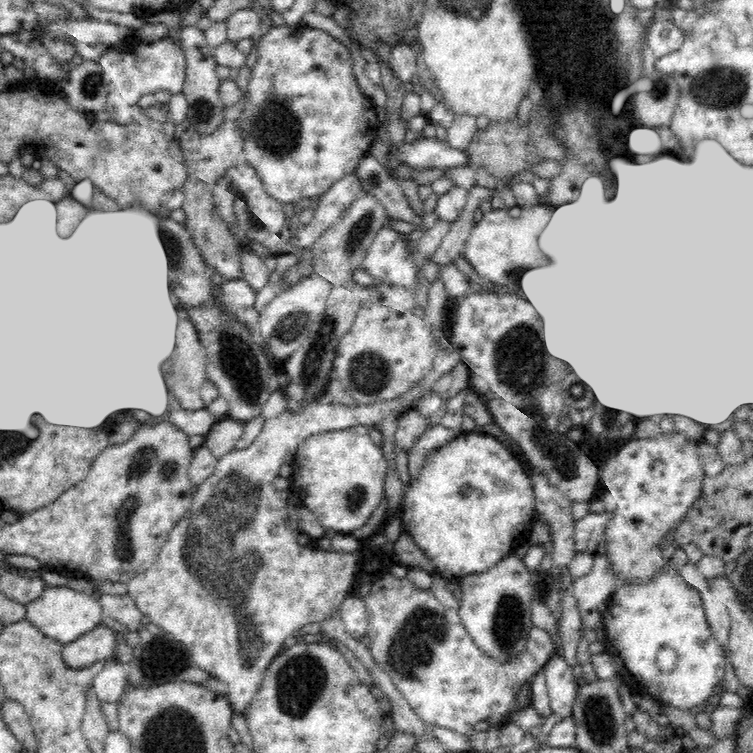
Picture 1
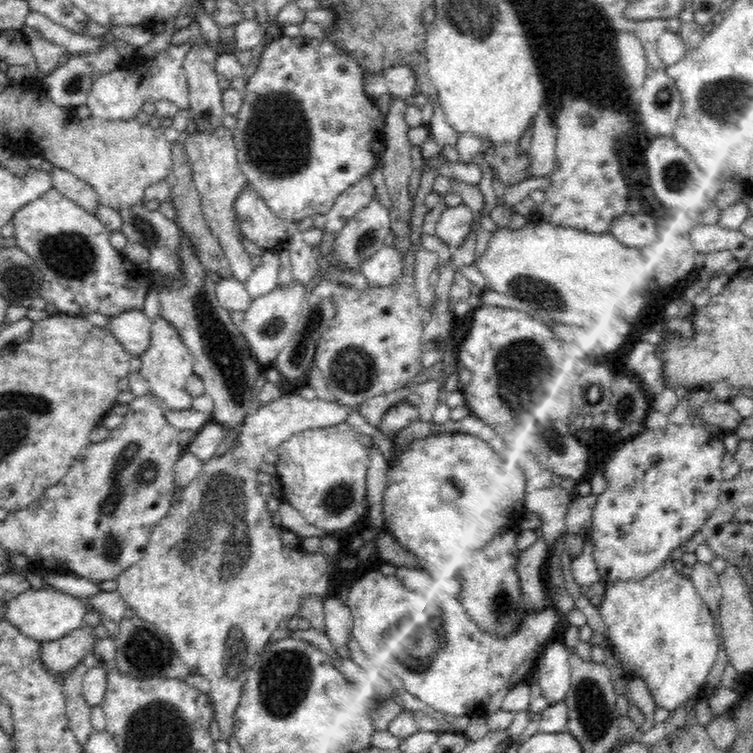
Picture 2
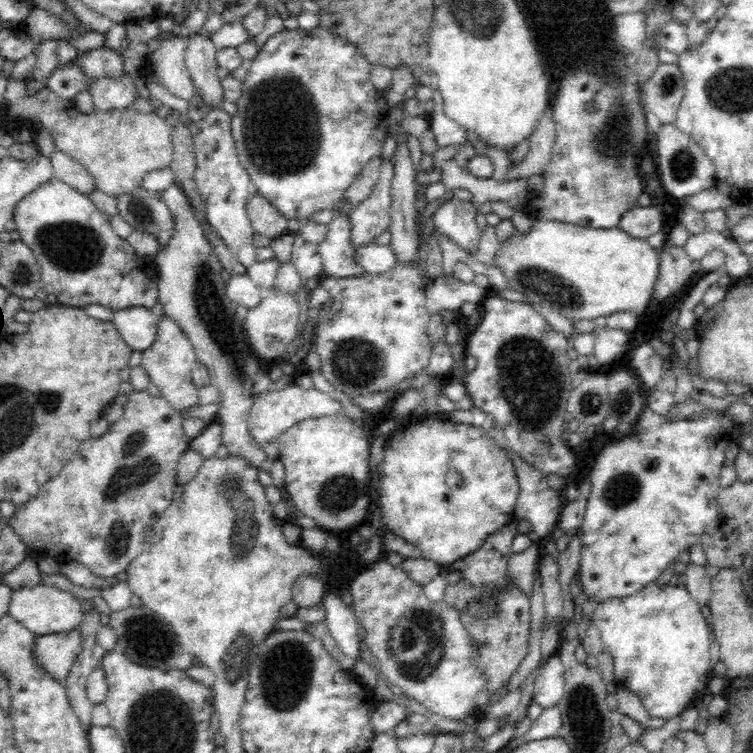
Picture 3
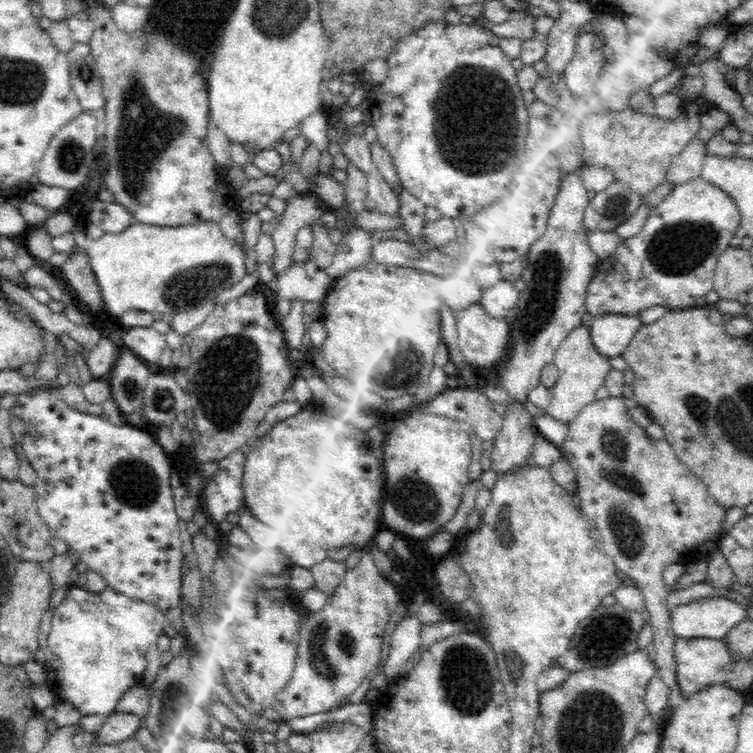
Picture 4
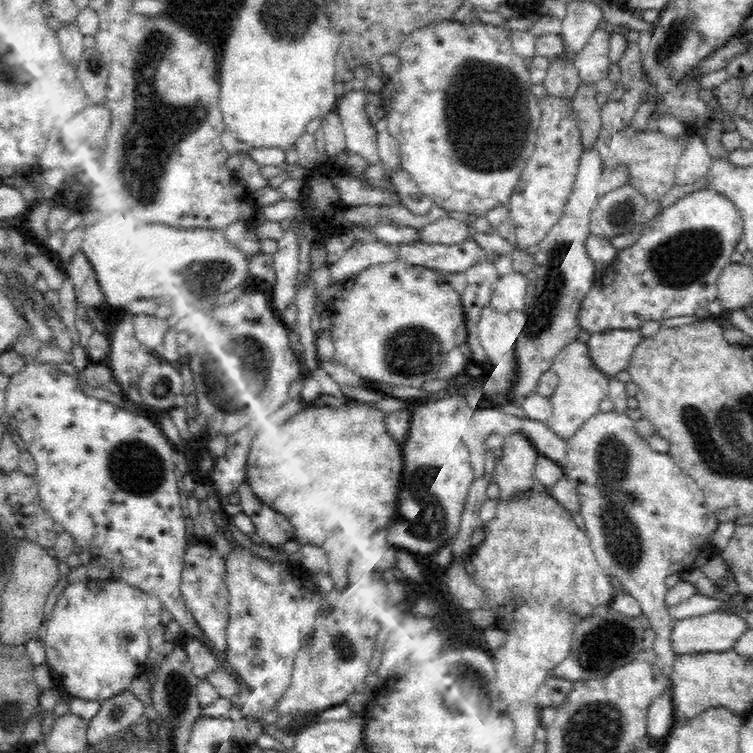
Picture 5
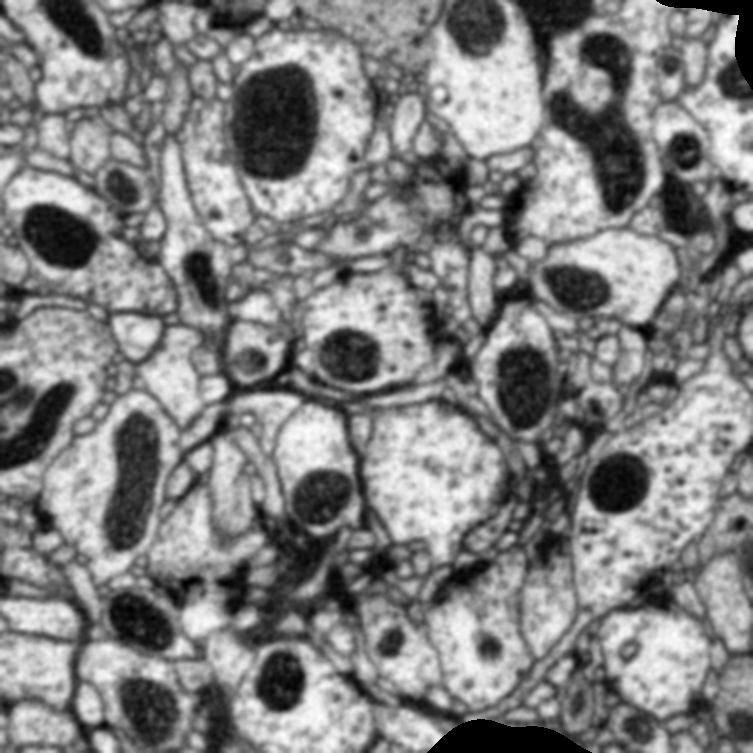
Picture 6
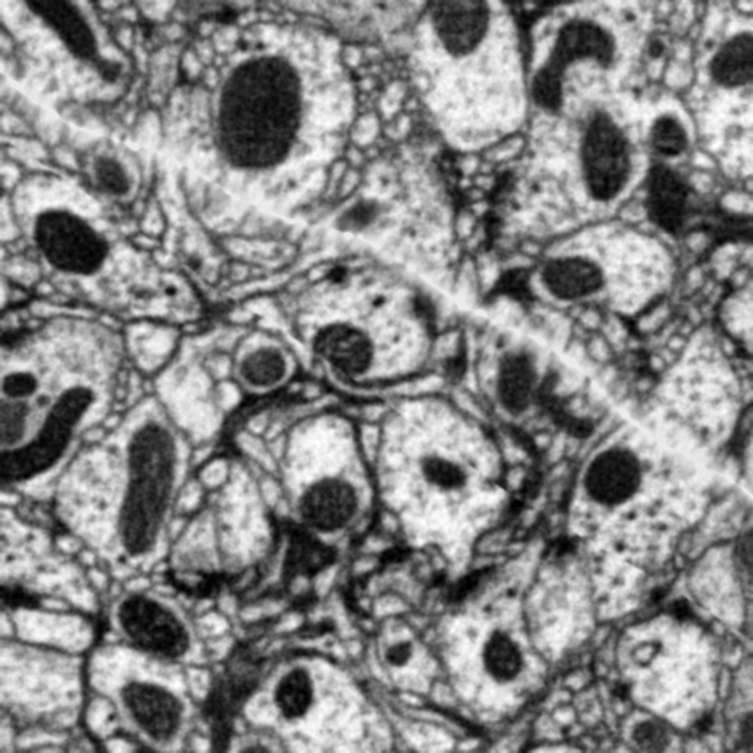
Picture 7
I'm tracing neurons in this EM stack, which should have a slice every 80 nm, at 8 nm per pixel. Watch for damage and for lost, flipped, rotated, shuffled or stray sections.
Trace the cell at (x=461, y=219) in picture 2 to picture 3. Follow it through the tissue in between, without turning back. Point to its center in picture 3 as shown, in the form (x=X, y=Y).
(x=455, y=219)

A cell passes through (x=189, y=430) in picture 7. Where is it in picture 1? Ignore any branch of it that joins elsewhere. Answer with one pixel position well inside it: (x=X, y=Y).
(x=181, y=363)

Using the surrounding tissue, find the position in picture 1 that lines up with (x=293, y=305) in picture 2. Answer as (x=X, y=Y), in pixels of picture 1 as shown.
(x=306, y=306)

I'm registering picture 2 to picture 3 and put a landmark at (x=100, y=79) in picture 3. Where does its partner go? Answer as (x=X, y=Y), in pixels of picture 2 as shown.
(x=96, y=86)

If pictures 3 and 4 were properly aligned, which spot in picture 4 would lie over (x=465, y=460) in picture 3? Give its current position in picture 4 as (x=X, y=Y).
(x=290, y=456)

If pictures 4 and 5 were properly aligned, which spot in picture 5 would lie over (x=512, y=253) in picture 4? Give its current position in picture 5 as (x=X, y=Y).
(x=528, y=242)

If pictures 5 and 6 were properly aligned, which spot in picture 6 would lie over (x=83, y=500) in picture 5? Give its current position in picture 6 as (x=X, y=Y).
(x=672, y=518)

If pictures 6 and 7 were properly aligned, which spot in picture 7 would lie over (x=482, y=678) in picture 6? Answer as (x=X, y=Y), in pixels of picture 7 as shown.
(x=496, y=687)

